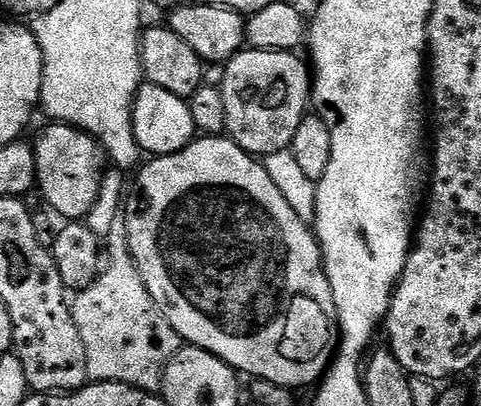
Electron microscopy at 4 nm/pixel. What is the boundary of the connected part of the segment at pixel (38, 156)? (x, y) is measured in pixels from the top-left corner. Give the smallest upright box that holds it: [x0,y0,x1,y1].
[33,123,104,223]

